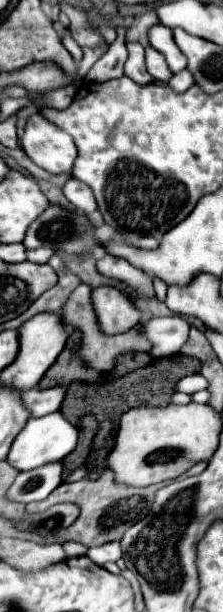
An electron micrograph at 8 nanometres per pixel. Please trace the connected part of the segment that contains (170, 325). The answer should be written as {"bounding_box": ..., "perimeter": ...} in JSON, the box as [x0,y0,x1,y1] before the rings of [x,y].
{"bounding_box":[142,316,190,358],"perimeter":[[[182,316],[150,318],[142,330],[154,344],[154,358],[164,358],[180,352],[180,348],[188,340],[190,324]]]}

